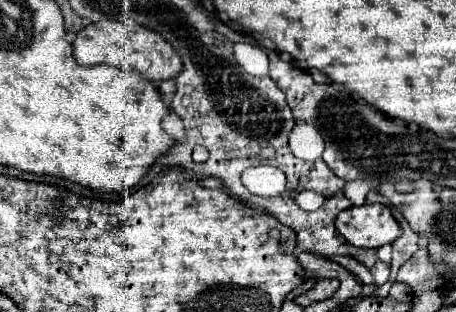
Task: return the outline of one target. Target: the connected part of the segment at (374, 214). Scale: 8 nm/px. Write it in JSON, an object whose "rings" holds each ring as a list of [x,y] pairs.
{"rings":[[[362,204],[342,210],[336,218],[336,230],[358,248],[380,248],[402,234],[390,208],[384,204]]]}

